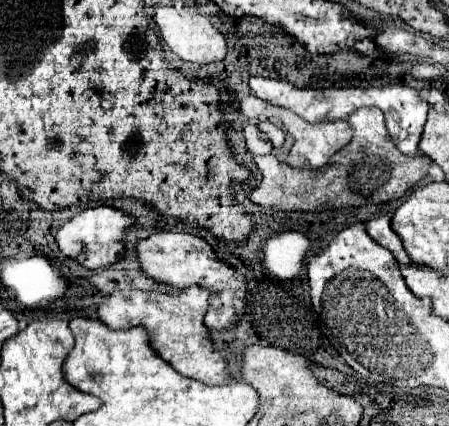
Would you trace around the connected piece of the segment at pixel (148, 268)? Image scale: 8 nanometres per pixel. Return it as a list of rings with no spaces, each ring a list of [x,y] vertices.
[[[157,232],[149,238],[137,240],[137,260],[141,270],[155,282],[181,288],[187,284],[197,284],[211,292],[209,308],[205,314],[205,326],[213,330],[233,328],[235,322],[243,316],[243,296],[245,296],[245,278],[239,270],[221,262],[213,248],[199,236],[179,234],[179,232]]]

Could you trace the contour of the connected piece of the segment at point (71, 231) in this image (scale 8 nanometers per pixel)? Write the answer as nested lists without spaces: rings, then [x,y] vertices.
[[[97,206],[97,208],[87,208],[77,212],[73,218],[69,218],[55,234],[55,242],[61,250],[63,256],[77,260],[81,266],[89,270],[105,268],[121,258],[123,252],[123,234],[125,228],[131,226],[131,216],[123,214],[121,210],[109,208],[109,206]]]

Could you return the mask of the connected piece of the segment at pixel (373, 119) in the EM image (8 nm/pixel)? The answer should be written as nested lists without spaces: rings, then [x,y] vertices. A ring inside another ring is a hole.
[[[359,108],[347,118],[347,122],[353,128],[351,142],[343,150],[339,150],[331,158],[331,162],[323,168],[317,170],[291,168],[289,164],[279,162],[273,154],[257,156],[255,162],[263,174],[263,182],[259,188],[251,192],[251,200],[255,204],[273,206],[279,210],[301,210],[301,212],[321,212],[345,206],[381,204],[401,198],[427,174],[431,158],[403,156],[395,148],[385,128],[383,112],[379,112],[379,108]]]

